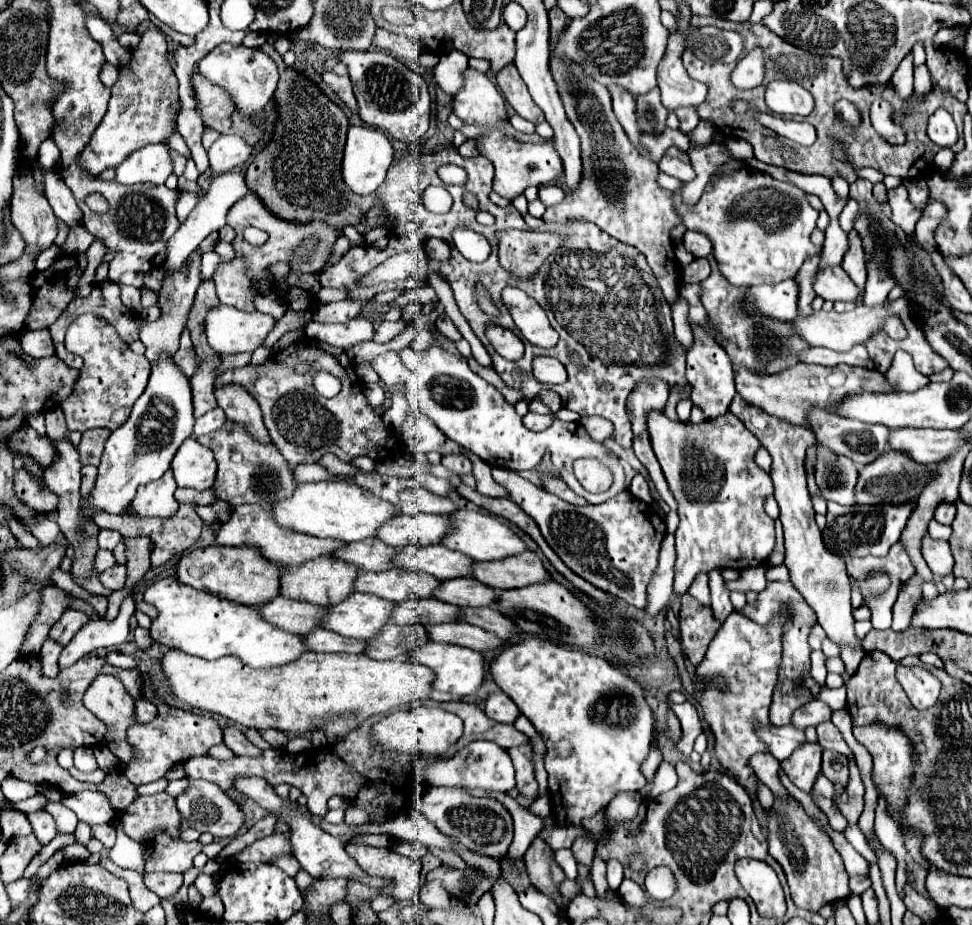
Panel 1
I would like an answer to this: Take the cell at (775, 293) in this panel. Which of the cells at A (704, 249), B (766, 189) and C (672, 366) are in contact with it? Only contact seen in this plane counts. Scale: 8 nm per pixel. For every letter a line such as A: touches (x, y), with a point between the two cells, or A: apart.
A: apart
B: touches (772, 283)
C: apart

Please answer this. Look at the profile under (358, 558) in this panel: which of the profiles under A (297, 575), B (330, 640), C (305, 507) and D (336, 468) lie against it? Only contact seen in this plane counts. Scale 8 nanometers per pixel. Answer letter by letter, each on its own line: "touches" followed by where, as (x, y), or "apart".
A: touches (348, 562)
B: apart
C: touches (361, 540)
D: apart

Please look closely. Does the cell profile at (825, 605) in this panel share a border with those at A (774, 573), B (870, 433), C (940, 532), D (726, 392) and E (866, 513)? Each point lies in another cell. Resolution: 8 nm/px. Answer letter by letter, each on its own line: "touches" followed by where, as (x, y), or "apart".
A: touches (788, 571)
B: touches (814, 435)
C: apart
D: touches (731, 402)
E: touches (828, 549)

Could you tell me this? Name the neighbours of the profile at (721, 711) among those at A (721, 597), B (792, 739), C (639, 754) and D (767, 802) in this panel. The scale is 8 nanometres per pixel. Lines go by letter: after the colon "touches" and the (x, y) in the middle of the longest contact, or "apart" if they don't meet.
A: touches (727, 616)
B: touches (760, 737)
C: apart
D: touches (757, 789)

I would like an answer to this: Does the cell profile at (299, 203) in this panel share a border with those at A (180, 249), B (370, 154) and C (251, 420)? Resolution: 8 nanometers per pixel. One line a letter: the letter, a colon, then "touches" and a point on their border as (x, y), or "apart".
A: touches (245, 182)
B: touches (341, 171)
C: apart

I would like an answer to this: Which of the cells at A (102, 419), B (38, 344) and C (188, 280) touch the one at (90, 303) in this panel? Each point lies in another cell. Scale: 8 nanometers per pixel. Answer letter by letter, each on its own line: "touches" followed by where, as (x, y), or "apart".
A: touches (105, 321)
B: touches (52, 341)
C: touches (139, 325)

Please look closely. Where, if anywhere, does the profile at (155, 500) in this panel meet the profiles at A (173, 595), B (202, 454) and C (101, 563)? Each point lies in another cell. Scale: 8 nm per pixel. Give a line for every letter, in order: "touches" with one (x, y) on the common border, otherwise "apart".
A: apart
B: touches (174, 477)
C: apart

